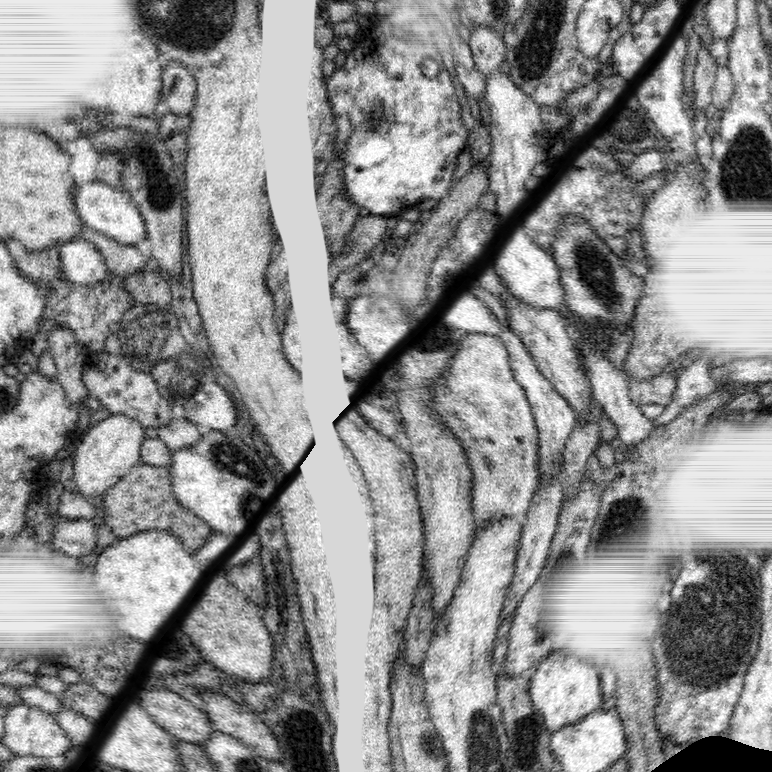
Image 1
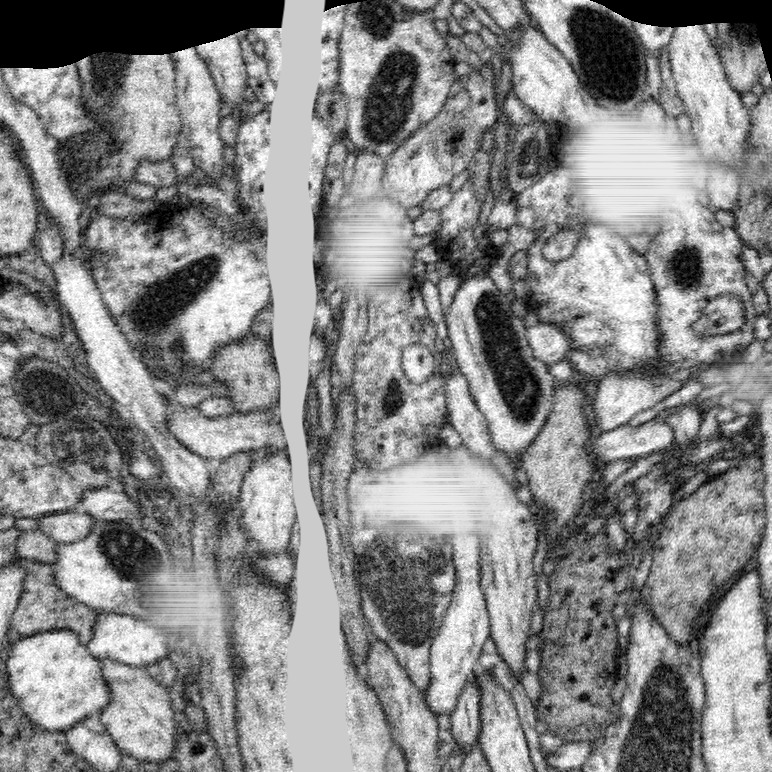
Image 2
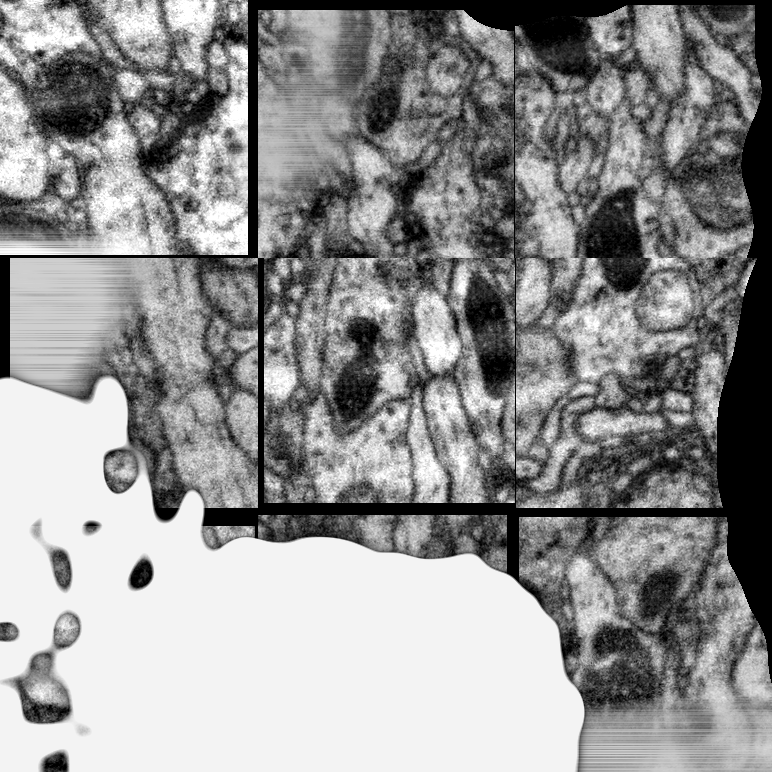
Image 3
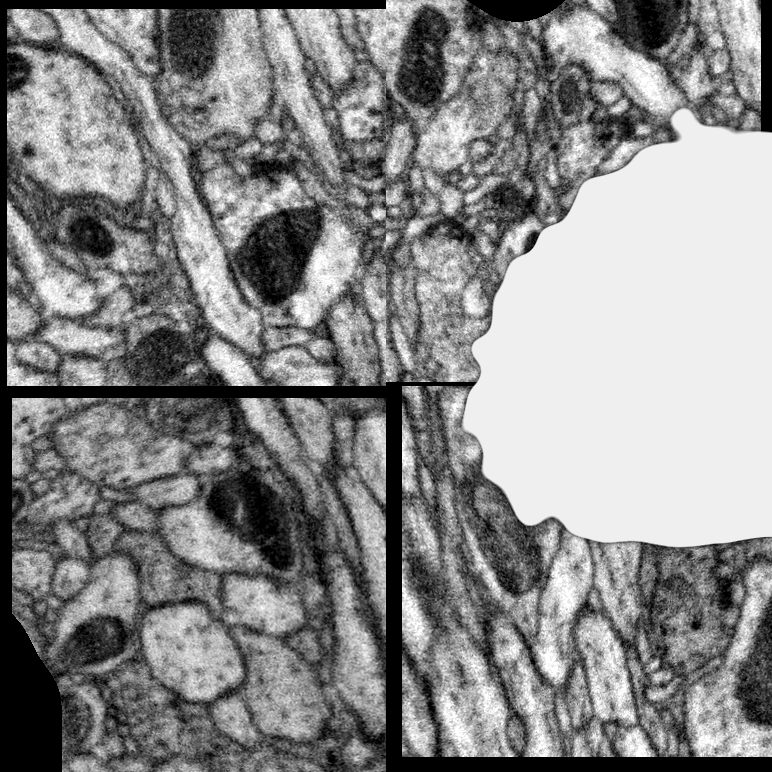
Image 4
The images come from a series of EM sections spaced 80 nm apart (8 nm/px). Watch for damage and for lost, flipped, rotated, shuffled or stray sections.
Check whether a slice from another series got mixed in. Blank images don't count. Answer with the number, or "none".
none

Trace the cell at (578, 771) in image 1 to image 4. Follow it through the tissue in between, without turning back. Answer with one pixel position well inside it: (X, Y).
(633, 746)

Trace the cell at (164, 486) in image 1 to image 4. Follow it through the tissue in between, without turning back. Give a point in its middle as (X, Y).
(165, 580)

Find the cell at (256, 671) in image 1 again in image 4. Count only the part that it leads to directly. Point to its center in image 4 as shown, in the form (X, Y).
(284, 698)

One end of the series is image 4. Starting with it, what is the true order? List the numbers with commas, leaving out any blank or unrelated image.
4, 2, 3, 1

